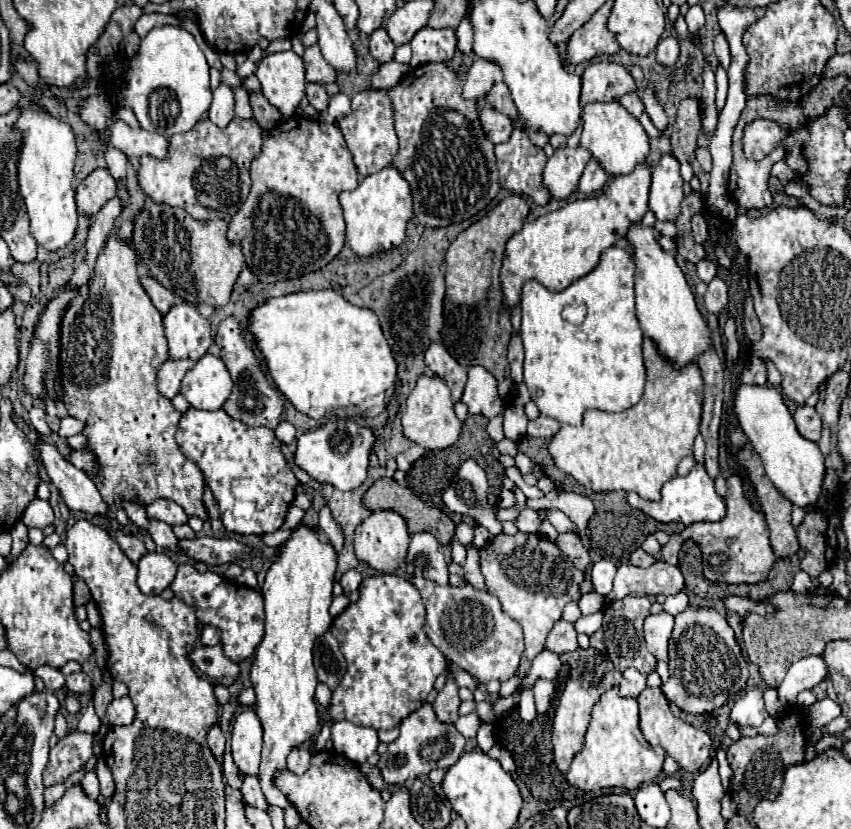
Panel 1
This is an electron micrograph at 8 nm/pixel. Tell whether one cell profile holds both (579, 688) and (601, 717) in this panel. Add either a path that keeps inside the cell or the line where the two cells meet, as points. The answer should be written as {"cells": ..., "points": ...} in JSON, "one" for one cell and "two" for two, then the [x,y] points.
{"cells":"two","points":[[565,775],[568,773],[576,754],[583,750],[593,707],[598,703],[602,694],[605,694],[617,684]]}

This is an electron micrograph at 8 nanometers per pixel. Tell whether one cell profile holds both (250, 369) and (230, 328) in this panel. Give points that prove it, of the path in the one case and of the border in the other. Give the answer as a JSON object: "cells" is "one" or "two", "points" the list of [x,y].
{"cells":"one","points":[[238,342]]}

